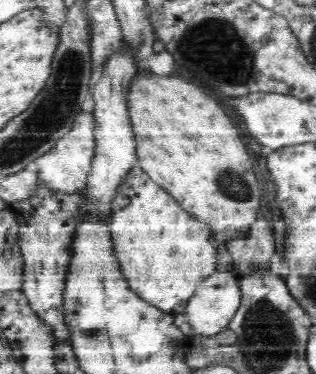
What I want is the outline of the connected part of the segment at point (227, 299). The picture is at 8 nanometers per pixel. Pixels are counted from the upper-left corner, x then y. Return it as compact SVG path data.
M215 272L214 275L204 279L195 294L188 300L183 312L195 338L207 341L208 337L213 337L213 335L218 335L218 333L228 329L231 319L239 310L241 299L242 290L239 276L232 273Z

